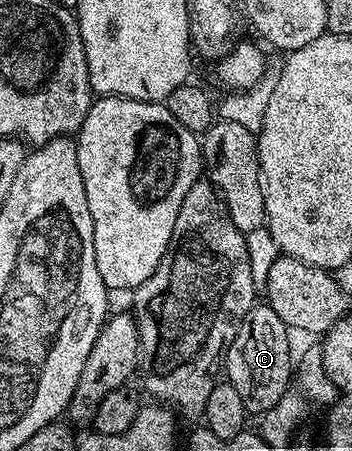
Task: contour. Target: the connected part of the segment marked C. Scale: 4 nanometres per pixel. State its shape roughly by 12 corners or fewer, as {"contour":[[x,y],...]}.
{"contour":[[271,307],[245,313],[225,379],[255,417],[293,383],[293,348]]}

